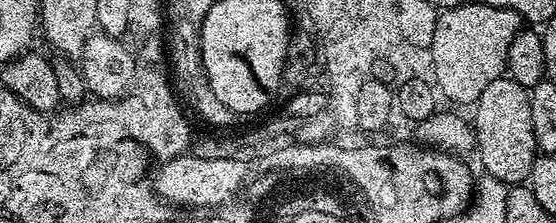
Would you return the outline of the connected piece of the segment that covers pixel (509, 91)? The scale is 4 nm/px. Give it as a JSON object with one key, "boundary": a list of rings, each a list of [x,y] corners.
{"boundary":[[[511,77],[496,78],[487,84],[487,88],[483,88],[472,110],[471,129],[475,135],[475,154],[481,157],[484,173],[505,183],[506,187],[524,183],[539,153],[535,132],[531,132],[529,90]]]}

